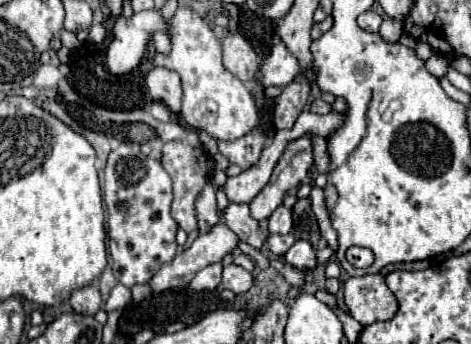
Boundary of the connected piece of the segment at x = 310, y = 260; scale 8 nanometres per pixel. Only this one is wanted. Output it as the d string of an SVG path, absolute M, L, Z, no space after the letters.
M297 241L289 249L289 253L285 253L285 261L289 261L289 265L293 265L297 269L309 271L309 269L315 269L315 265L317 265L317 251L313 249L311 243Z

